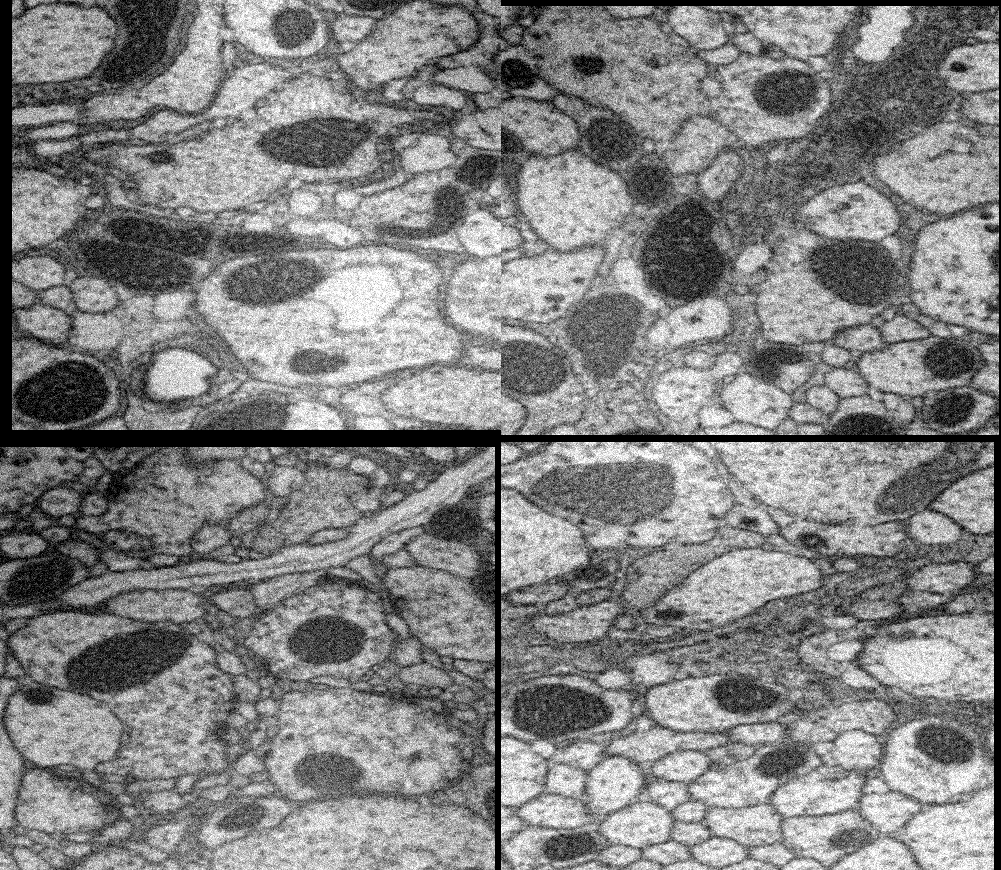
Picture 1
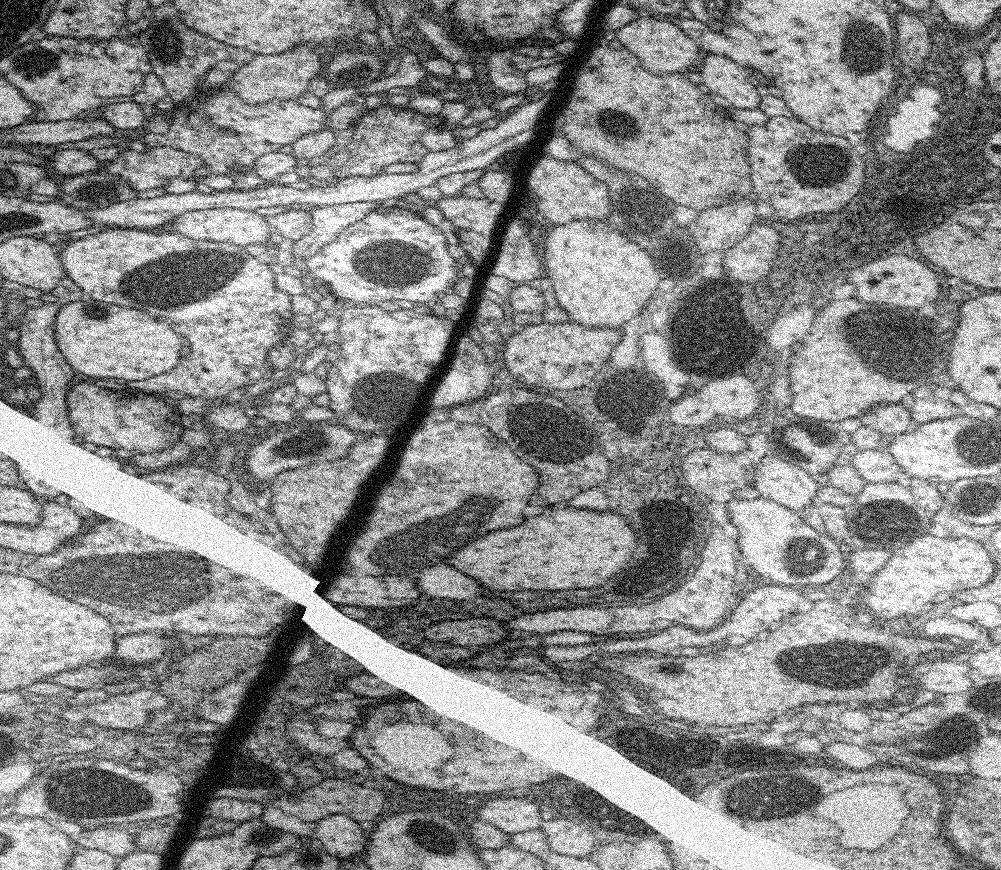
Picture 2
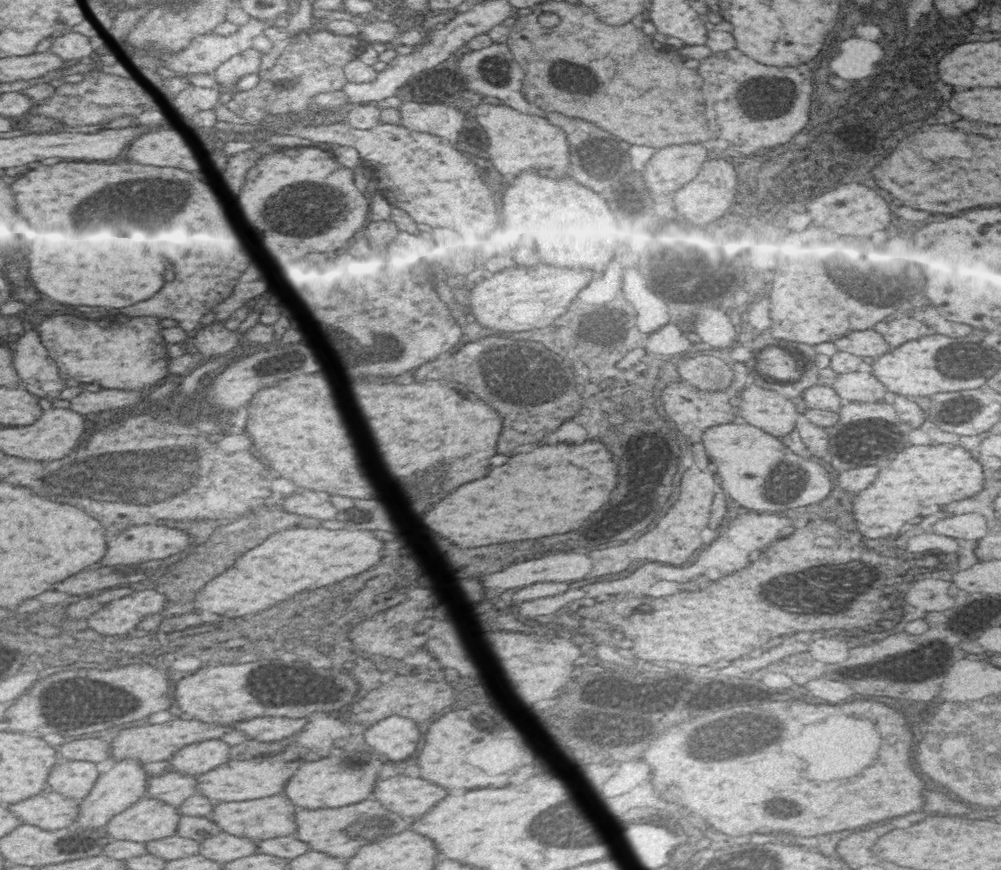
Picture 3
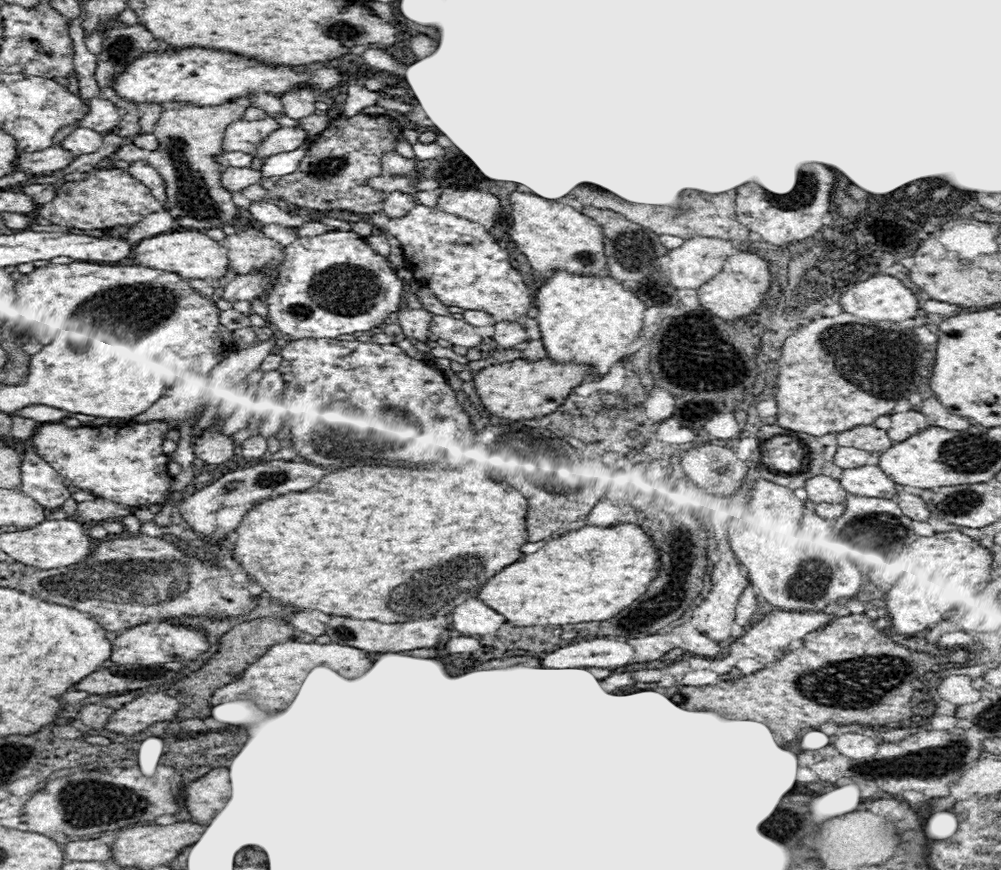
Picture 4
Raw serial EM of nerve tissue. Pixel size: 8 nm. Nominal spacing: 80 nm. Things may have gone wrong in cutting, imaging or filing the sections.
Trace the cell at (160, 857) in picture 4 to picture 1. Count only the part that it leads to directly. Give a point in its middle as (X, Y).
(645, 748)

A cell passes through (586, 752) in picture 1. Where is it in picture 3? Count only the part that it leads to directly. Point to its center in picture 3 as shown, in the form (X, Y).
(95, 750)

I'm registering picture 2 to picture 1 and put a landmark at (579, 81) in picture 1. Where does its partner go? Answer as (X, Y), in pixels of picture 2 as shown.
(608, 135)

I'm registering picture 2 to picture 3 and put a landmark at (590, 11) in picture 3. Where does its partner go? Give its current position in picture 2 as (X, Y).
(636, 62)

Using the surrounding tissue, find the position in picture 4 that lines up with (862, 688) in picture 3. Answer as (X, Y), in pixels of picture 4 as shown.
(888, 781)

